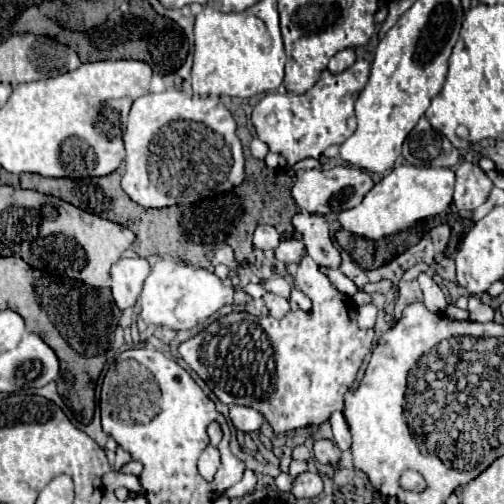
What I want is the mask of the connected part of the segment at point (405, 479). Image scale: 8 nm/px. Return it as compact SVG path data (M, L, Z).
M404 471L400 475L400 487L408 489L408 491L424 491L426 489L426 481L418 471Z

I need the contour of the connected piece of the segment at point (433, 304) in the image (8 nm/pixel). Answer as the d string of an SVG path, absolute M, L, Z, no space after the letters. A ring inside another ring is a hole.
M426 273L418 276L418 283L423 291L426 308L432 312L443 312L448 303L440 287Z

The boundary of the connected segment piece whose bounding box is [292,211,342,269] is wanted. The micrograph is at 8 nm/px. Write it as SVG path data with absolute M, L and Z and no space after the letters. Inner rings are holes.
M302 211L292 217L292 225L296 231L304 235L304 245L308 255L316 261L320 267L338 269L342 263L340 249L334 247L330 233L328 233L328 221L324 215L314 215L308 211Z

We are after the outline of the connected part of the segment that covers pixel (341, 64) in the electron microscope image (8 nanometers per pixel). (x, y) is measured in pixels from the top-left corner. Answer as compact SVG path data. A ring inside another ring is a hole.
M354 49L338 51L338 53L330 59L330 63L328 63L328 71L330 71L332 75L338 75L338 73L342 73L344 69L348 69L354 61L356 61L356 53L354 53Z

